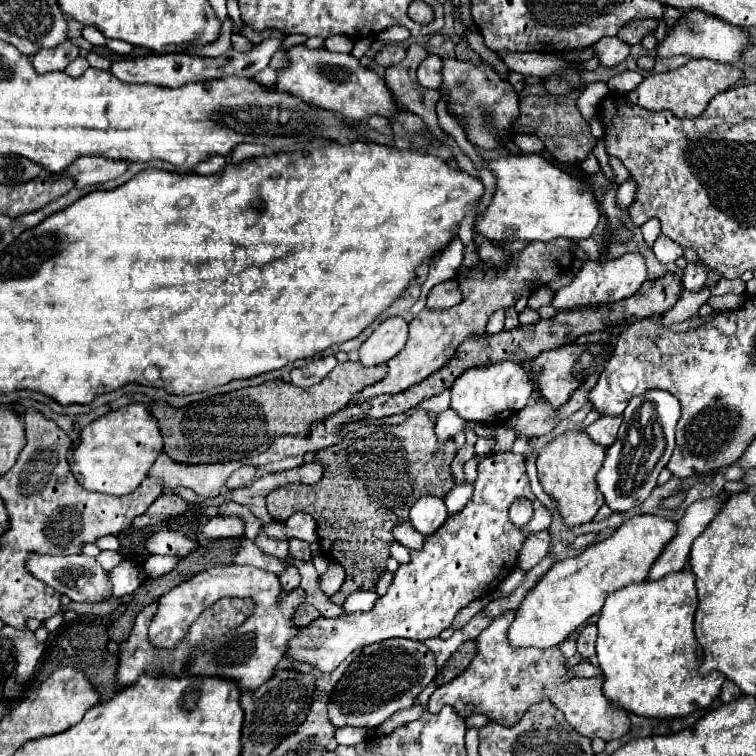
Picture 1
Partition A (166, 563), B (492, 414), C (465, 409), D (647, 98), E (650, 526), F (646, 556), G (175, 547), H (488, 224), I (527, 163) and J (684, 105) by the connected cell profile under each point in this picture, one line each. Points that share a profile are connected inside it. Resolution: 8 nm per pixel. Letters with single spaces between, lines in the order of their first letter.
A
B C
D J
E F
G
H I

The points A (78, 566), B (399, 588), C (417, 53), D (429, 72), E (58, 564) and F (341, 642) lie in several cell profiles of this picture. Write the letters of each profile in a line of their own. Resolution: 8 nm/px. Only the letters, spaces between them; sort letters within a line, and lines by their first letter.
A E
B F
C
D

